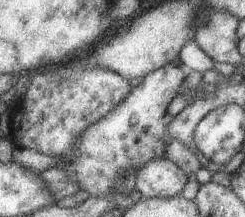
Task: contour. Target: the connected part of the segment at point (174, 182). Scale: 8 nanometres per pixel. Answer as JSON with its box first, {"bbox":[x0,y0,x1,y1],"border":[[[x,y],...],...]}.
{"bbox":[135,157,187,198],"border":[[[162,157],[149,160],[137,172],[135,186],[143,198],[170,198],[180,195],[187,182],[185,172],[171,160]]]}

